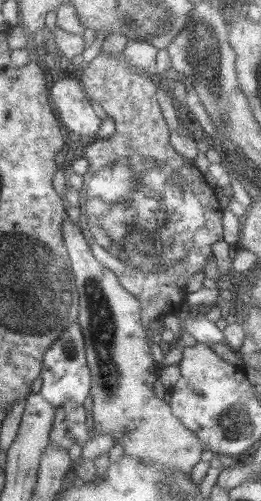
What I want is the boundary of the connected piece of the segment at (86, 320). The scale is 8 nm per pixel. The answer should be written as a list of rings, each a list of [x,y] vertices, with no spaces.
[[[66,217],[64,235],[73,270],[79,287],[78,323],[84,335],[86,362],[90,369],[90,397],[92,400],[92,430],[94,434],[108,434],[119,444],[124,456],[141,462],[156,462],[163,469],[175,469],[190,477],[190,471],[201,460],[202,443],[172,415],[170,404],[153,393],[153,382],[158,379],[158,365],[151,357],[145,327],[141,323],[141,303],[118,282],[114,271],[107,270],[90,250],[79,222],[75,225]]]

